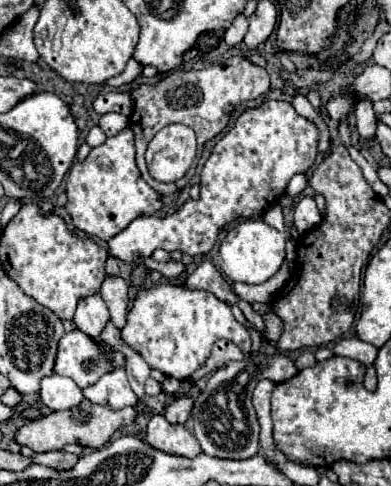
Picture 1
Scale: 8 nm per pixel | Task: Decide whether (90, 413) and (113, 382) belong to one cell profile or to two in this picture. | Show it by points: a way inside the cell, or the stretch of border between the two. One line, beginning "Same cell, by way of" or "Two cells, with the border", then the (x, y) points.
Two cells, with the border (84, 399), (107, 408), (112, 408), (113, 410), (120, 410), (127, 406), (136, 408)

